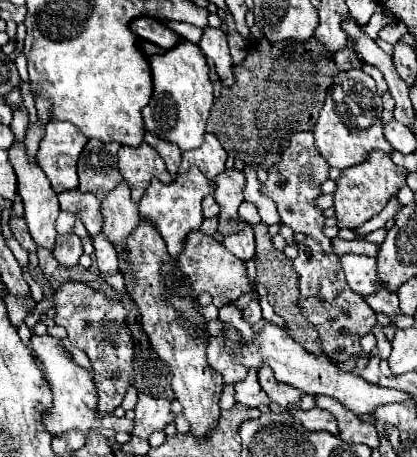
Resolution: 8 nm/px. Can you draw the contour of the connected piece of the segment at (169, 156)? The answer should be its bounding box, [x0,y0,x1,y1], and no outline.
[145,133,181,179]

